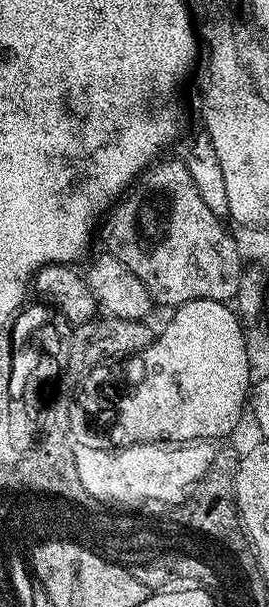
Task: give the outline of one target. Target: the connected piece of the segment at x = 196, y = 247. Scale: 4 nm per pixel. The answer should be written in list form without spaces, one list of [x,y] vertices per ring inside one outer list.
[[[180,157],[166,162],[154,161],[139,181],[114,205],[103,222],[108,253],[131,268],[146,285],[147,292],[158,307],[176,308],[191,300],[215,300],[228,303],[241,290],[242,247],[229,235],[226,223],[211,208],[199,192],[191,172]]]

